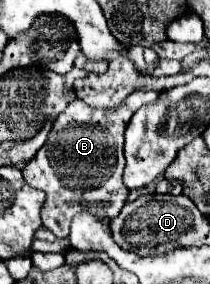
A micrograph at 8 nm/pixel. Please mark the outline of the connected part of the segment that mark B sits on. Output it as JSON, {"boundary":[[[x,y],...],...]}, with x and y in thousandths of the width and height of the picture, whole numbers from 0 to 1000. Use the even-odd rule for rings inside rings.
{"boundary":[[[638,320],[600,342],[610,370],[562,370],[552,384],[514,391],[514,440],[495,440],[495,412],[476,426],[467,398],[429,398],[429,412],[400,426],[305,426],[305,398],[267,412],[248,468],[229,475],[210,518],[105,595],[124,644],[219,680],[219,708],[200,722],[200,799],[295,842],[333,820],[333,778],[352,750],[381,750],[390,736],[467,750],[467,764],[505,771],[571,757],[571,736],[590,729],[619,680],[619,665],[581,637],[590,454],[657,377],[743,356],[752,335],[762,327],[743,320]]]}

